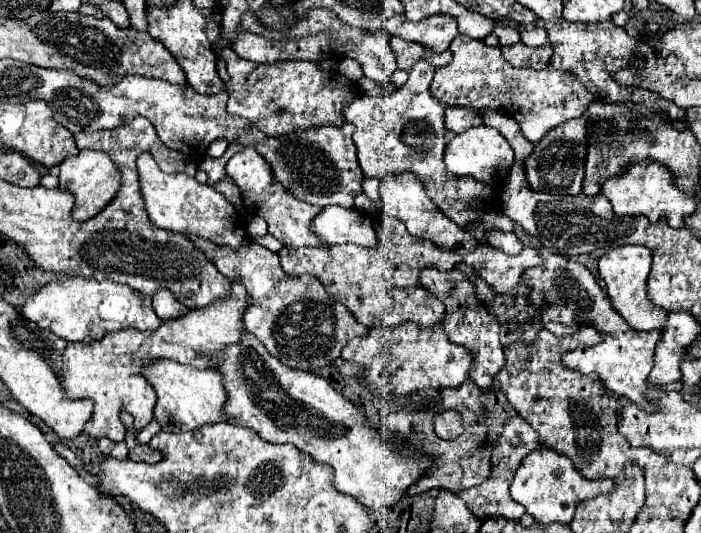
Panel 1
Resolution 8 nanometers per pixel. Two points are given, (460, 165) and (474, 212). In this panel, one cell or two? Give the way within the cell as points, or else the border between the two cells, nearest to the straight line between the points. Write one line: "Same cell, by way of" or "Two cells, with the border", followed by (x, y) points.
Two cells, with the border (447, 140), (445, 154), (443, 155), (446, 170), (455, 177), (472, 177), (478, 180), (478, 182), (489, 184), (493, 187)

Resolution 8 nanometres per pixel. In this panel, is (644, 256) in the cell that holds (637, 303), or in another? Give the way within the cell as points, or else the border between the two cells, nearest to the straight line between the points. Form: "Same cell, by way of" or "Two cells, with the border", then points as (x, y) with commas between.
Same cell, by way of (638, 280)

